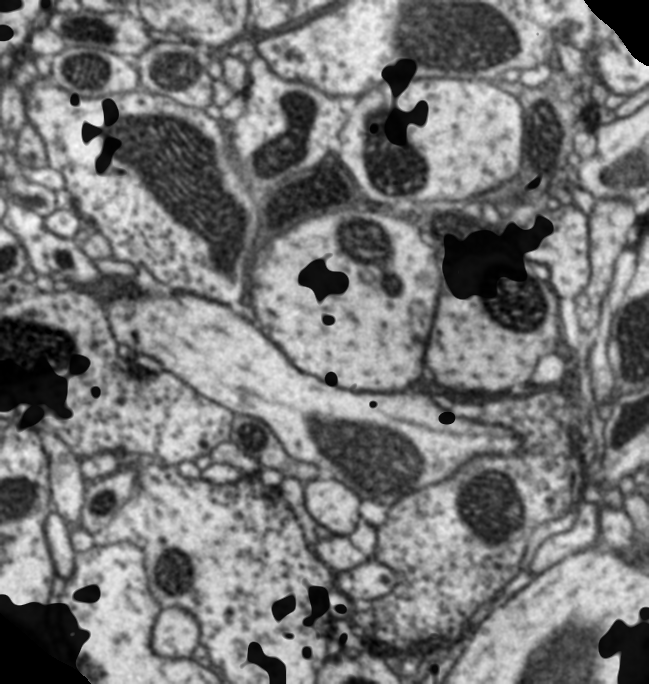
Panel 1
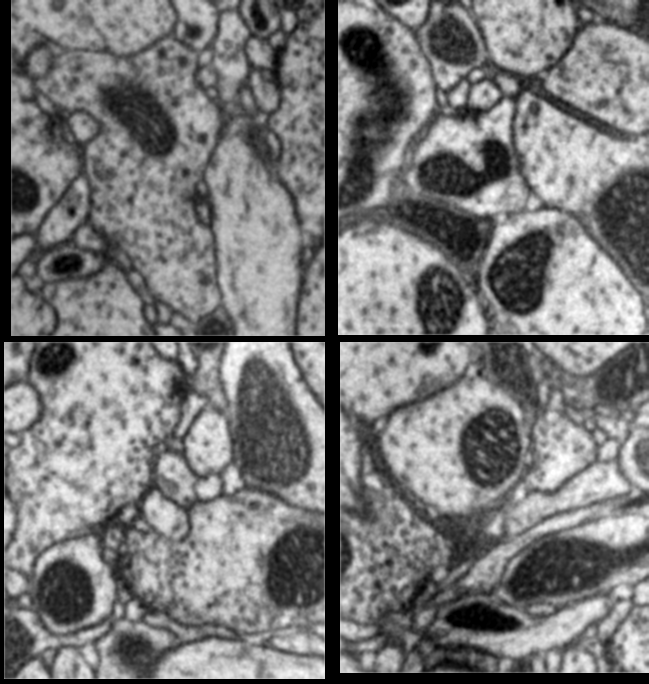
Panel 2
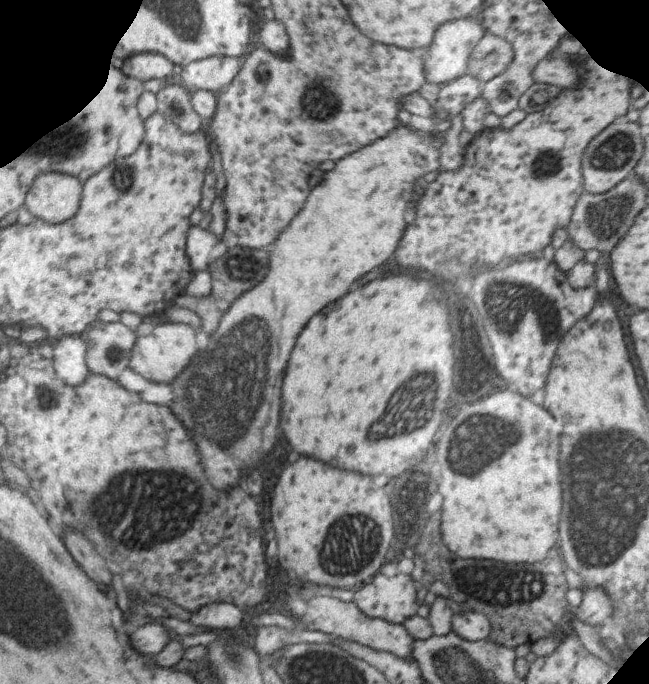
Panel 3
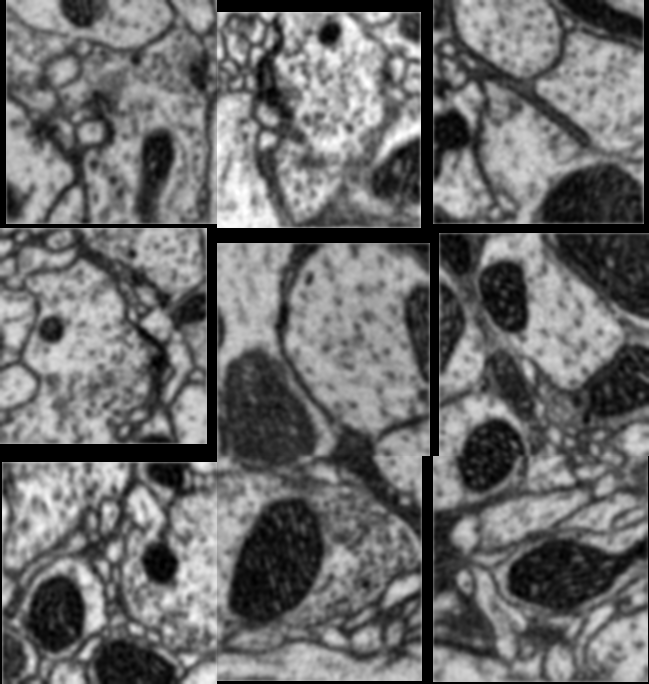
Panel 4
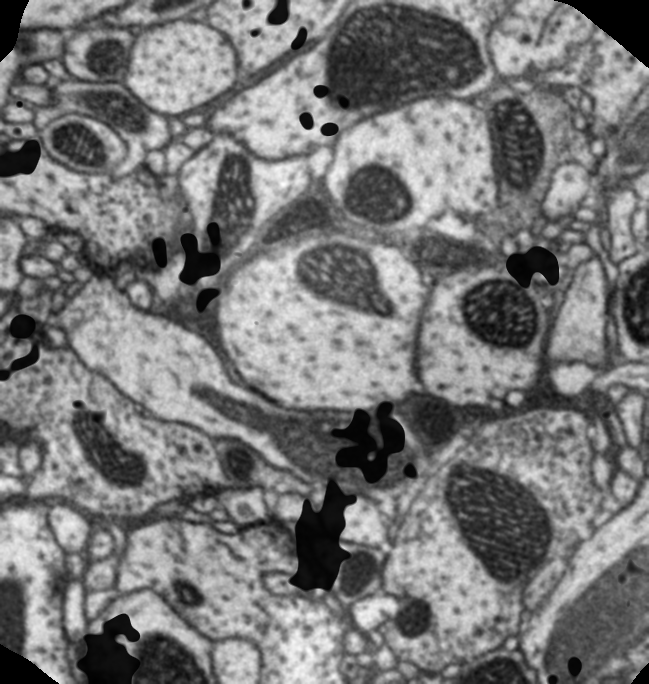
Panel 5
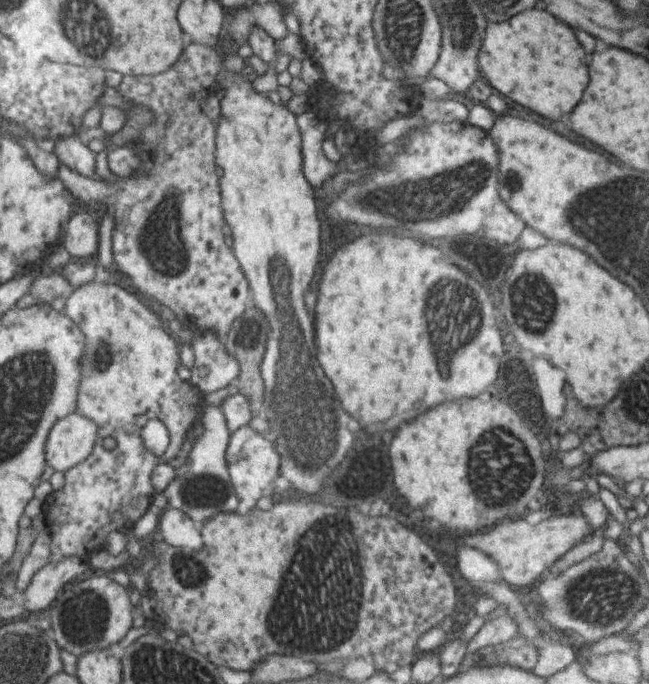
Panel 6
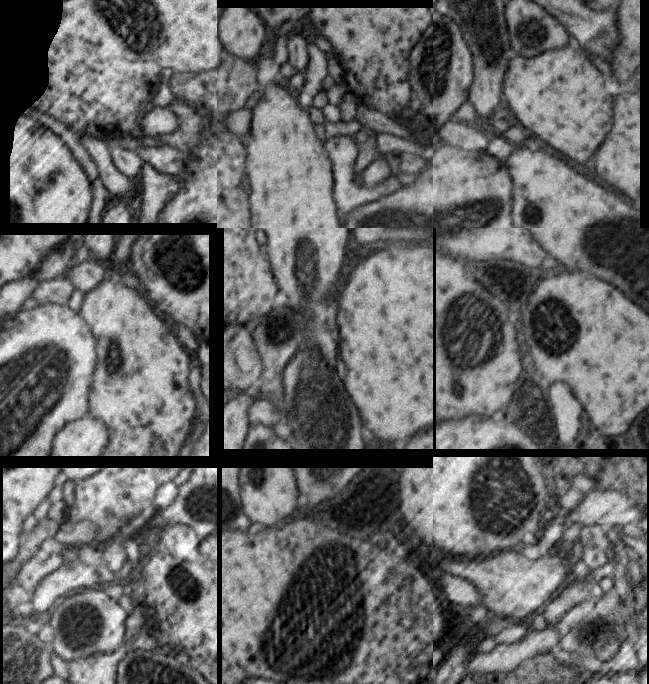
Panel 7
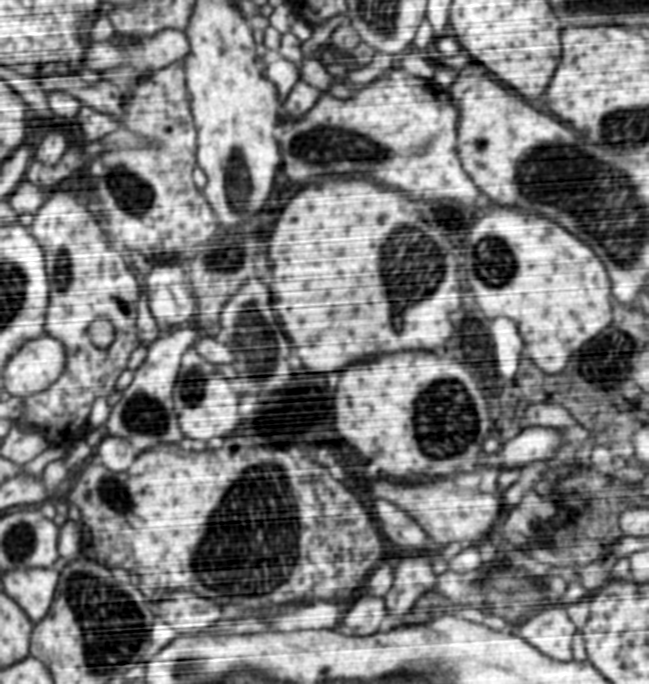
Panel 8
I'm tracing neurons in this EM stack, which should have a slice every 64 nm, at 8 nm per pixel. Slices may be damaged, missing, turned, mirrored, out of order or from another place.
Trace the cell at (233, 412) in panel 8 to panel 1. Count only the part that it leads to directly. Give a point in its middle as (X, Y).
(335, 508)

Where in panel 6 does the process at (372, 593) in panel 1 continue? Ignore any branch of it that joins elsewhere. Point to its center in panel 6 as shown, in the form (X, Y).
(176, 527)

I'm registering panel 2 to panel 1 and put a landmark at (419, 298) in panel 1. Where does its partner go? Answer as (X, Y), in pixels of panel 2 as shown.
(433, 377)

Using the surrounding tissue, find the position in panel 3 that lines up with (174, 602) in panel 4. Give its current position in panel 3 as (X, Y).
(35, 425)

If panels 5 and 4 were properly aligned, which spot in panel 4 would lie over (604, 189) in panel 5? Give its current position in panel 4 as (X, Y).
(640, 469)

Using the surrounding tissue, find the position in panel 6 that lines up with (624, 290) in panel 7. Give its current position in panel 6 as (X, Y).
(599, 258)

